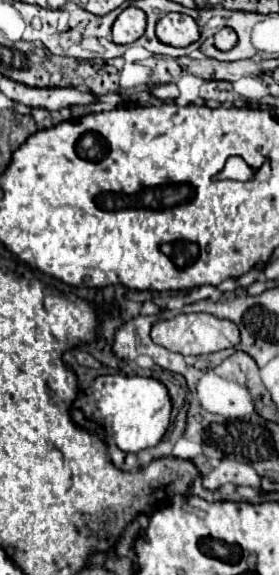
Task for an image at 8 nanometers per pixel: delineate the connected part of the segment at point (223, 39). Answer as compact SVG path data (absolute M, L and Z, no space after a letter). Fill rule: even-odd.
M223 27L217 35L215 35L215 47L221 51L229 51L233 49L237 43L237 33L231 27Z

